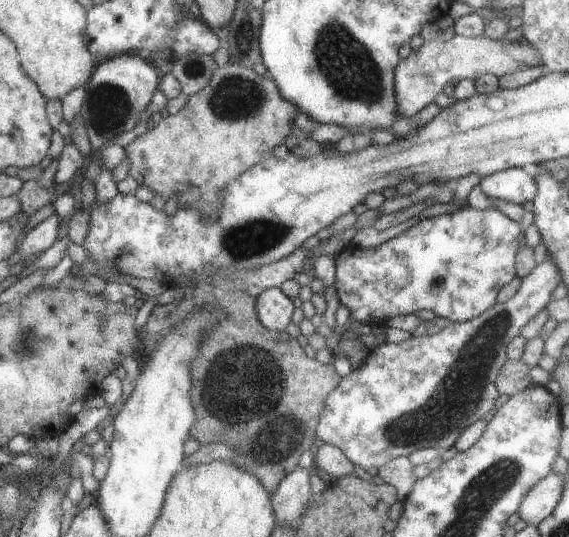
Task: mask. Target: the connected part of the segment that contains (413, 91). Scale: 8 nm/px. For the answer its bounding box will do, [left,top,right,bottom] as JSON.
[393,35,542,118]

